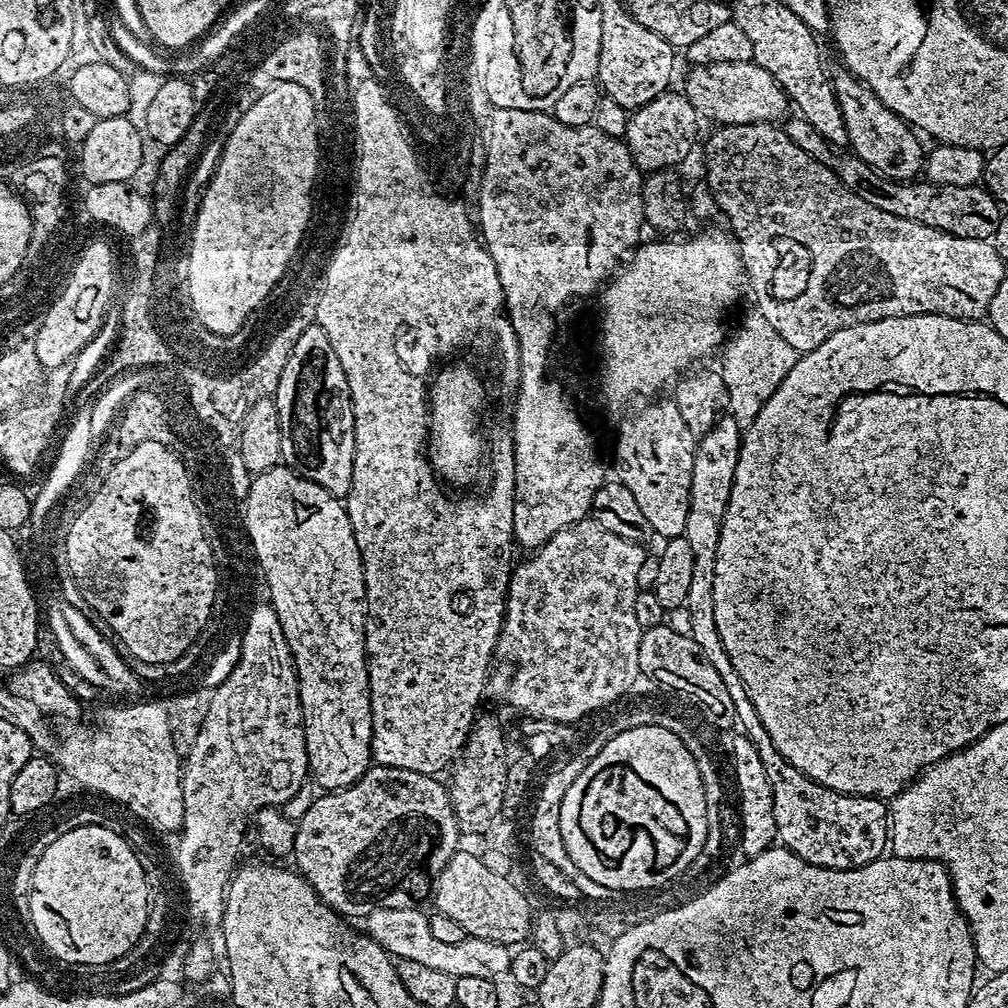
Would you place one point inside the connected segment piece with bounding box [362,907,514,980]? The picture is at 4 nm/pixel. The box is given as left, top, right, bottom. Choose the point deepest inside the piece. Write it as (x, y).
(405, 933)

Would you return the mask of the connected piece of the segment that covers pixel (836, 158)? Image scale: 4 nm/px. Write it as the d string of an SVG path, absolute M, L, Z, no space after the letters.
M792 114L783 121L784 133L794 142L794 146L806 150L810 158L822 162L846 186L846 190L854 190L858 198L878 206L878 210L886 210L886 214L898 214L898 218L910 218L914 222L922 222L922 226L934 226L946 234L954 234L958 238L978 238L991 241L998 230L998 222L1002 215L1002 205L987 188L980 184L966 186L950 186L949 184L933 184L927 178L911 180L891 180L875 172L862 158L858 158L851 150L837 150L806 122L799 114Z

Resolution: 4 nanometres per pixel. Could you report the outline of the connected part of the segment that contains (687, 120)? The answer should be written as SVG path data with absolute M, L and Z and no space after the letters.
M680 90L663 92L654 98L654 102L635 109L628 117L628 128L624 131L623 139L641 173L680 166L692 152L692 143L696 140L696 120L696 107Z

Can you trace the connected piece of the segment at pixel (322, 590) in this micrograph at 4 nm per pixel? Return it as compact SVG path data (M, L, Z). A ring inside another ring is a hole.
M277 466L257 472L252 476L249 494L242 500L244 520L242 527L256 553L256 560L264 571L264 581L272 601L272 608L278 614L278 622L282 626L282 634L286 634L288 649L292 652L292 662L296 666L296 681L300 684L300 713L304 719L304 741L308 755L308 771L311 779L316 779L315 787L320 790L349 788L362 774L373 767L372 758L372 691L368 689L368 658L364 654L364 621L366 619L366 597L364 594L364 563L358 550L358 542L354 538L354 530L350 526L347 507L337 497L322 486L310 482L300 473L287 466Z

